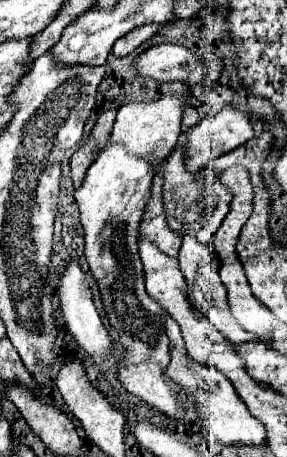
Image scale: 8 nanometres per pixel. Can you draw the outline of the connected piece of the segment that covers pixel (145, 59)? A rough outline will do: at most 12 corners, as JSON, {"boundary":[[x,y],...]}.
{"boundary":[[157,44],[135,58],[139,76],[191,82],[191,50]]}

